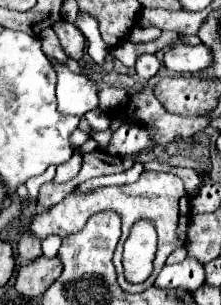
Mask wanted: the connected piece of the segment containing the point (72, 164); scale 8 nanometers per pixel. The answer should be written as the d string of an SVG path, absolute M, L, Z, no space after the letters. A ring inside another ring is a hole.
M75 150L73 158L69 158L67 162L57 166L57 174L55 174L53 182L67 182L67 180L71 180L73 176L77 176L79 168L81 168L81 154Z

